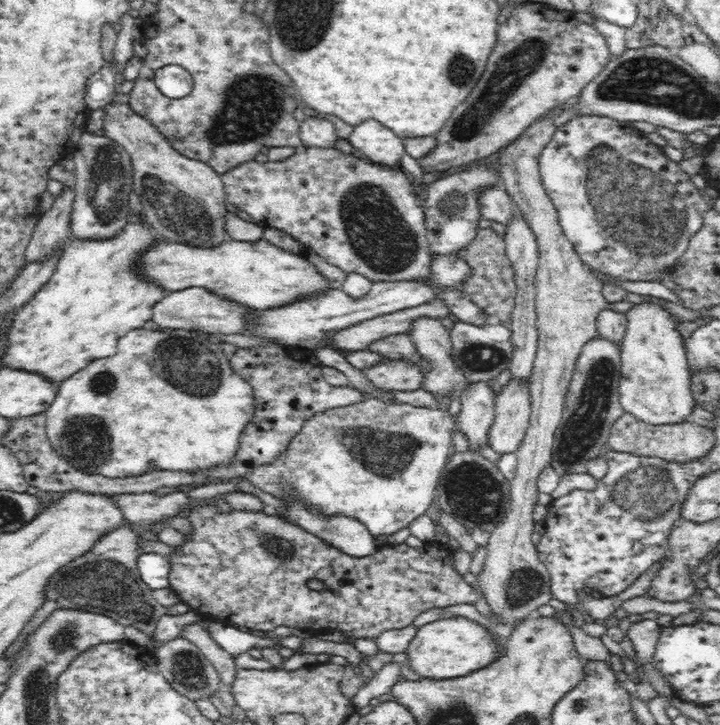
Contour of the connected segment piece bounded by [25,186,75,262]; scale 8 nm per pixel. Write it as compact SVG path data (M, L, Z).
M62 189L52 208L42 214L25 250L26 262L40 262L66 244L71 236L71 215L75 190Z

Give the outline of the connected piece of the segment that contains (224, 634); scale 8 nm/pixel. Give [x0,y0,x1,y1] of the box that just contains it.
[198,620,276,658]

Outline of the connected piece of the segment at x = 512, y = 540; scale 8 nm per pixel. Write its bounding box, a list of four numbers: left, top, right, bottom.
[477,115,634,623]

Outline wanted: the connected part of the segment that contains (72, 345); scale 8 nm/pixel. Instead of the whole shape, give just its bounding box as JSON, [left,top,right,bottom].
[3,213,168,386]

